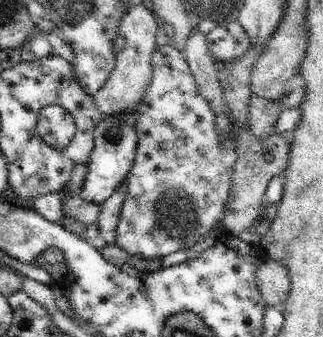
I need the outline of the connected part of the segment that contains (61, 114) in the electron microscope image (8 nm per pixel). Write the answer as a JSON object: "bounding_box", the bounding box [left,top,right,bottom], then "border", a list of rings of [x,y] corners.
{"bounding_box":[37,106,75,152],"border":[[[48,106],[40,112],[37,132],[50,147],[62,152],[74,137],[75,119],[62,106]]]}

